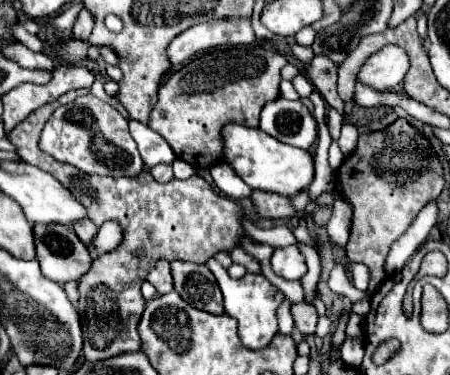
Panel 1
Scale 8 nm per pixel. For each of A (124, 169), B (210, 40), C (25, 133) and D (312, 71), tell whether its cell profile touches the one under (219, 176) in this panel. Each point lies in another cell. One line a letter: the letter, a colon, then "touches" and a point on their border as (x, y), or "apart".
A: apart
B: apart
C: touches (221, 193)
D: apart

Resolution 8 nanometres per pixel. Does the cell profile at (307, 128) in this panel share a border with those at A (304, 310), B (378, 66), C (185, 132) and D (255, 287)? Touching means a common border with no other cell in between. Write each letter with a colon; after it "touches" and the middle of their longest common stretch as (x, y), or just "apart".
A: apart
B: apart
C: touches (262, 109)
D: apart

